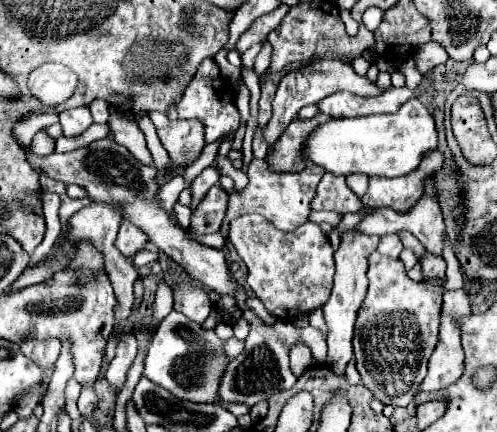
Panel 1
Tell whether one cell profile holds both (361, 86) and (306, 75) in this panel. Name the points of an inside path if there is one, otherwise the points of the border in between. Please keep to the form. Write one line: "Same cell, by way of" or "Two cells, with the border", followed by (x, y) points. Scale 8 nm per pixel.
Same cell, by way of (334, 79)

